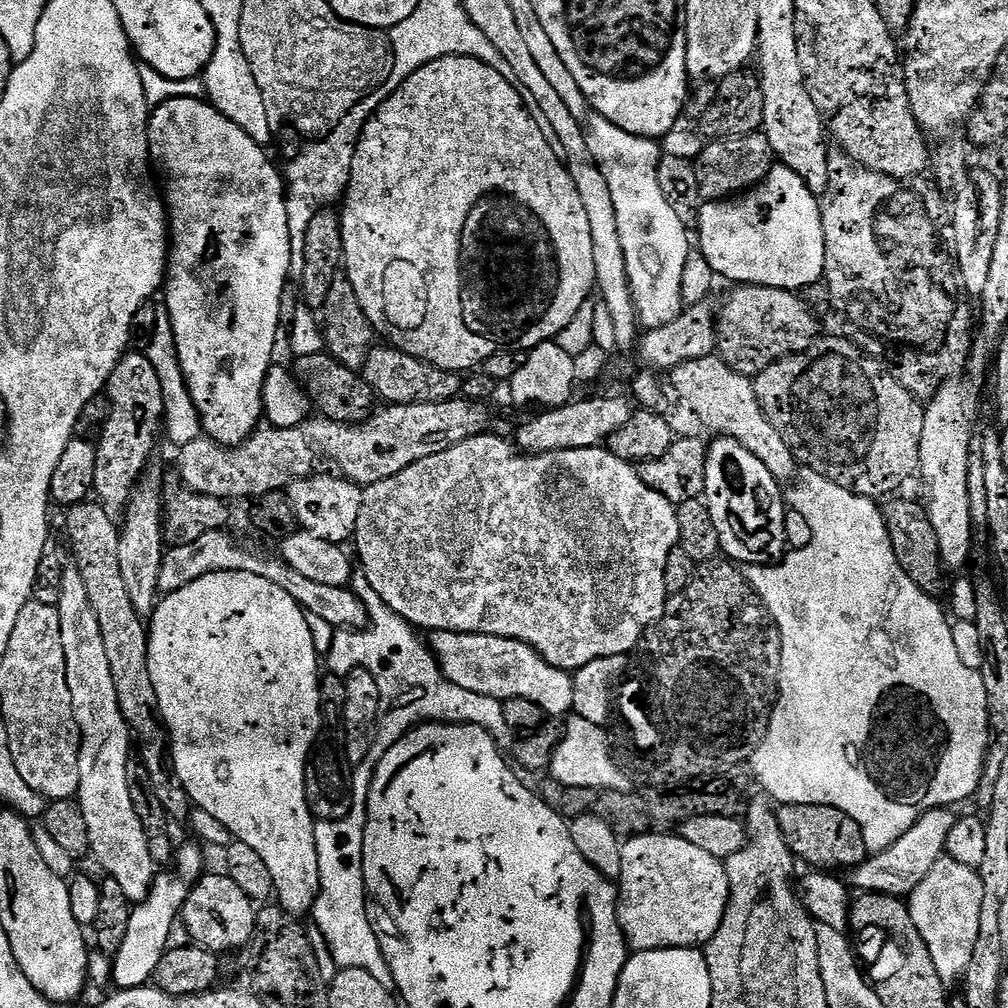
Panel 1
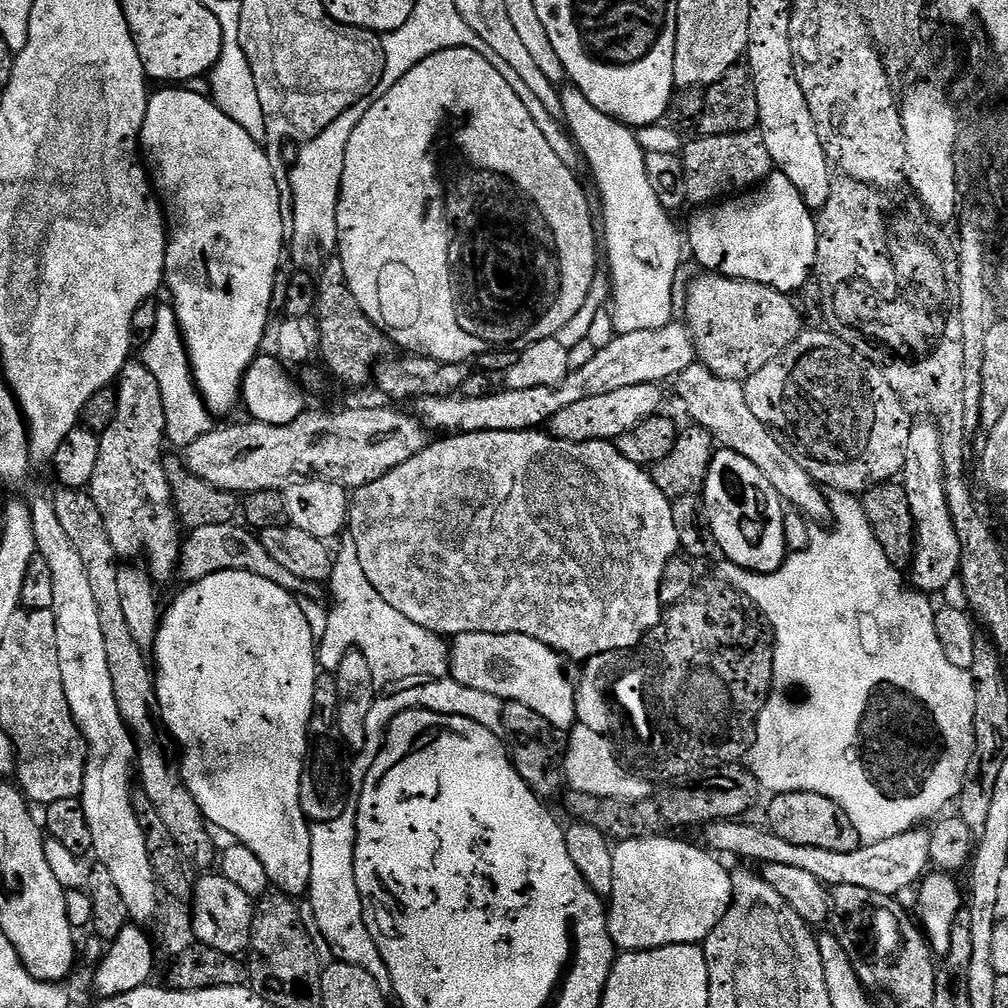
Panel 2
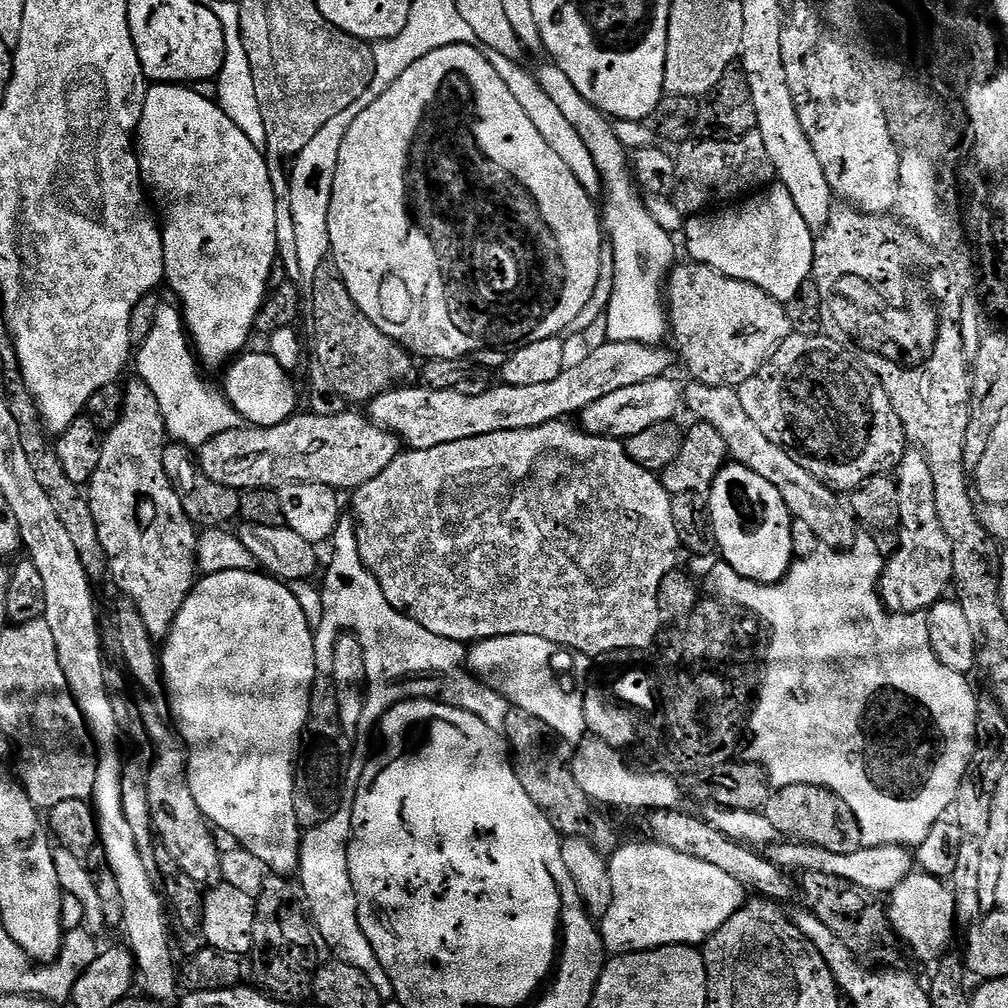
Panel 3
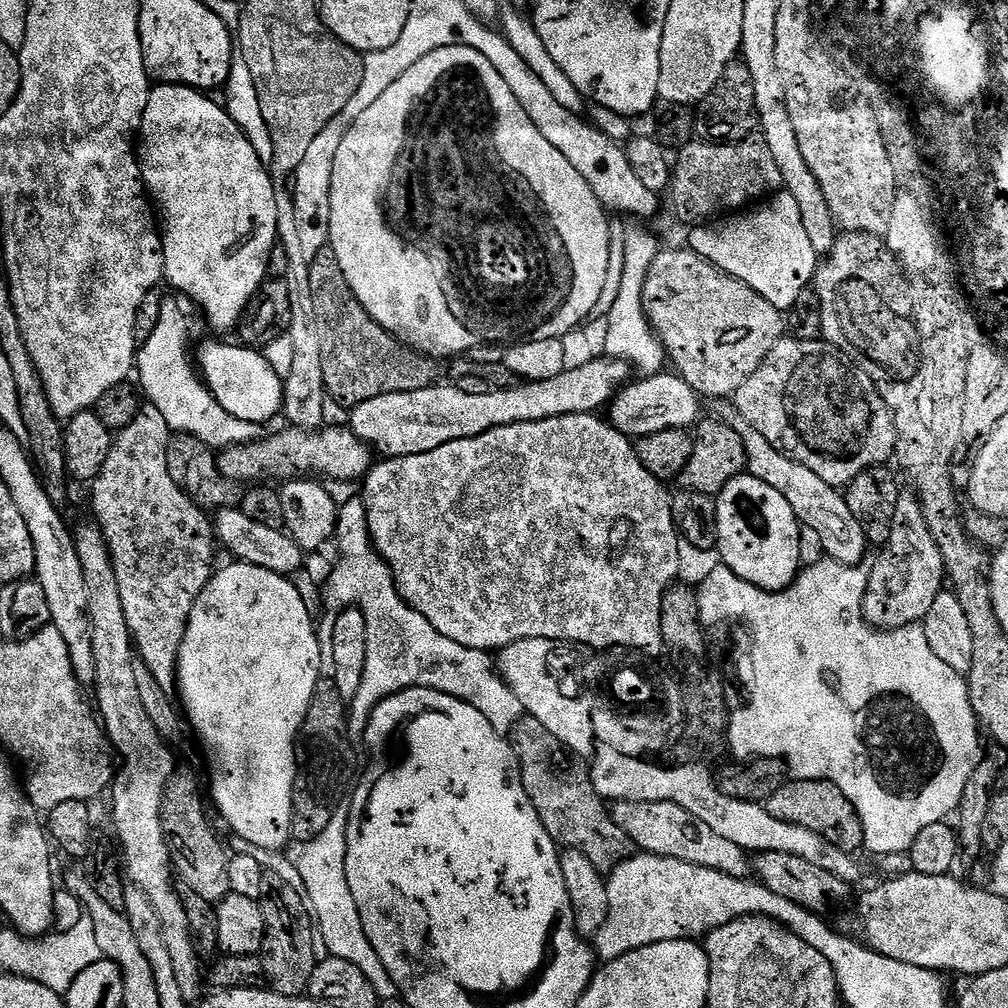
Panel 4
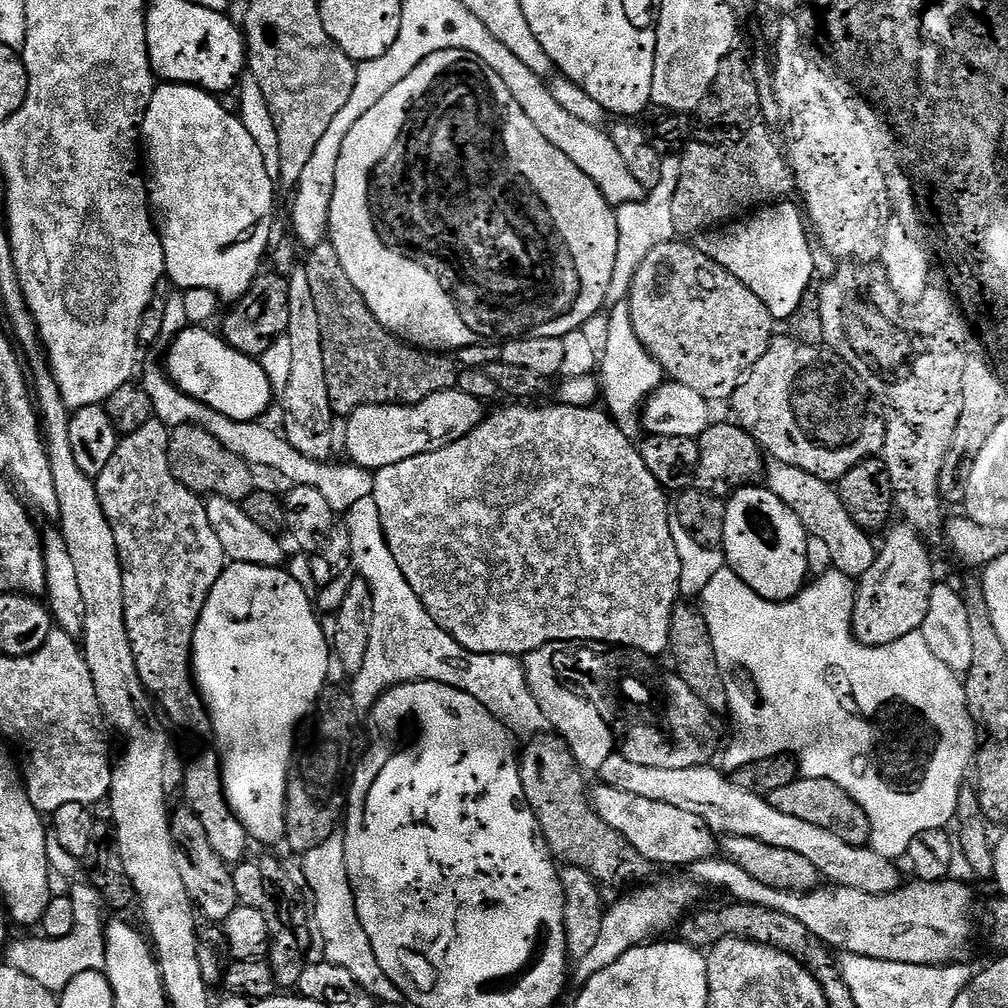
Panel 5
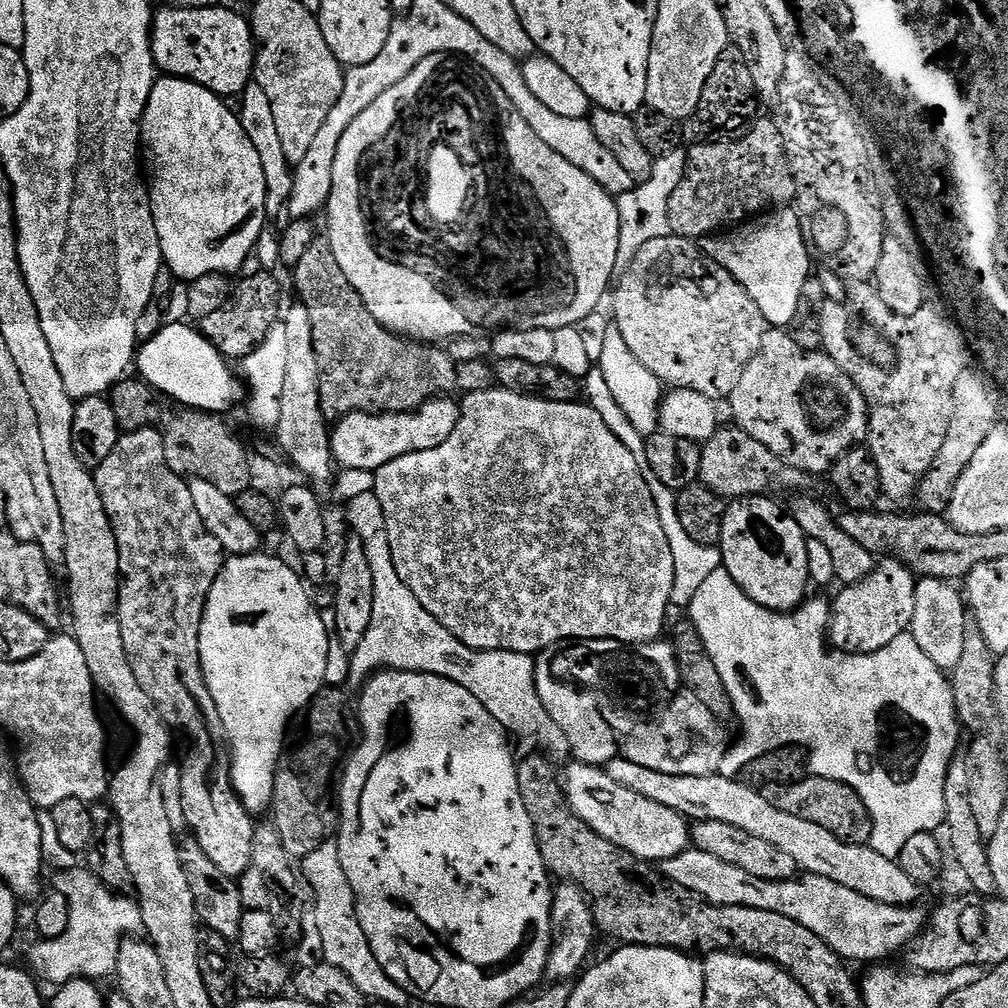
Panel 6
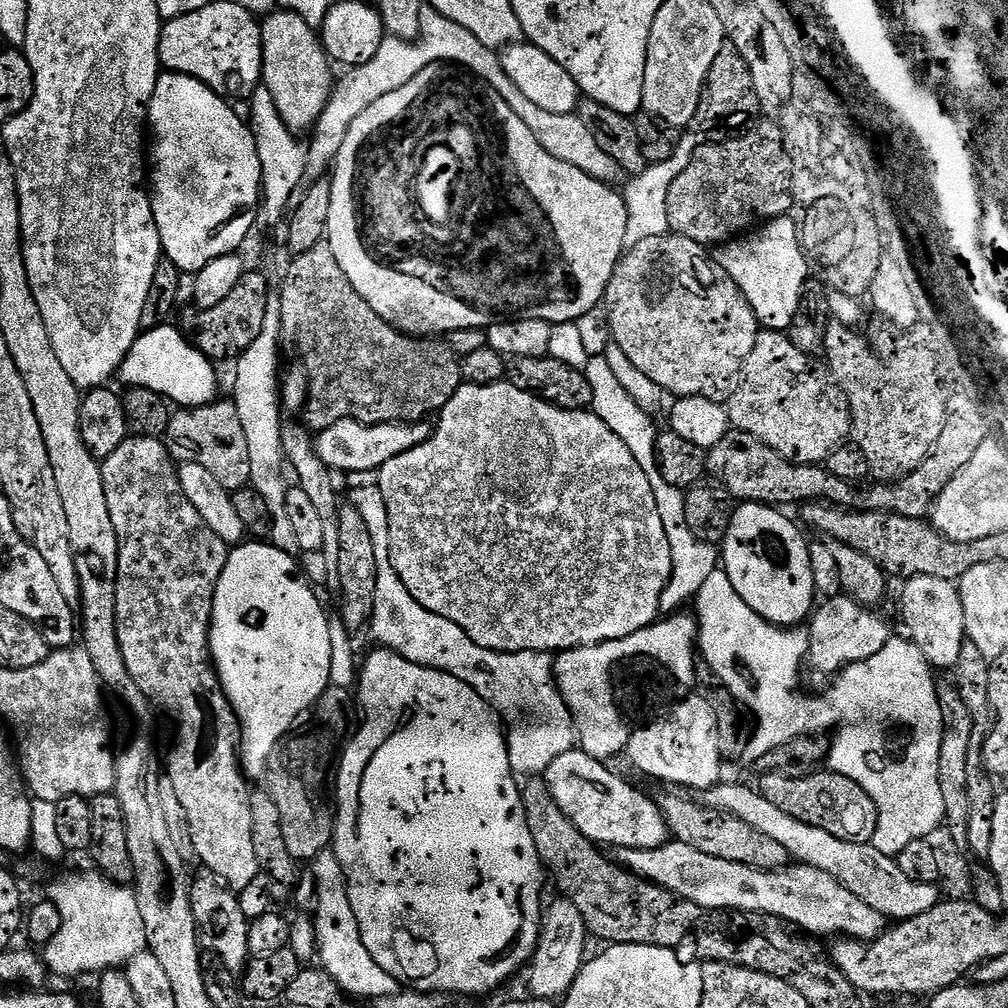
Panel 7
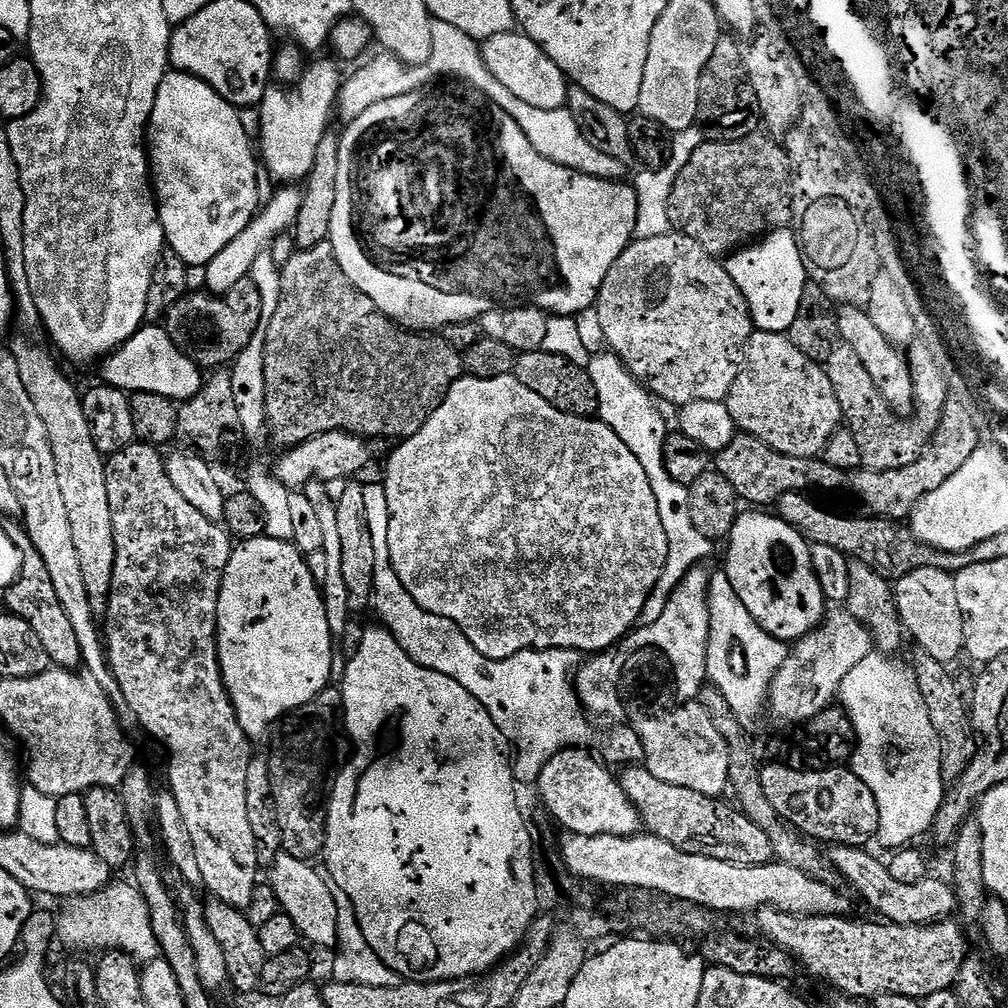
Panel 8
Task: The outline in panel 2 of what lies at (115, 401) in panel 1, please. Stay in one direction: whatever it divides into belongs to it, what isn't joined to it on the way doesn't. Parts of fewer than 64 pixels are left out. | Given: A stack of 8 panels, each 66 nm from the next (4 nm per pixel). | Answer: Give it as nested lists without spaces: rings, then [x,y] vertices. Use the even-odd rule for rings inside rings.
[[[129,362],[124,365],[124,369],[120,371],[120,375],[114,384],[116,397],[118,398],[118,414],[114,414],[114,422],[110,422],[110,426],[106,431],[99,433],[100,449],[98,450],[98,467],[94,470],[94,478],[90,485],[90,495],[94,498],[94,506],[98,506],[98,514],[102,514],[102,522],[106,522],[106,534],[110,534],[110,546],[114,546],[117,557],[124,562],[132,562],[135,556],[140,556],[144,552],[144,556],[148,559],[146,569],[152,580],[157,585],[168,584],[178,572],[180,563],[180,547],[182,545],[182,525],[179,516],[176,514],[176,505],[172,502],[172,491],[168,485],[168,476],[164,472],[162,457],[165,455],[166,449],[166,416],[163,413],[162,393],[159,390],[158,380],[146,368],[143,362]]]

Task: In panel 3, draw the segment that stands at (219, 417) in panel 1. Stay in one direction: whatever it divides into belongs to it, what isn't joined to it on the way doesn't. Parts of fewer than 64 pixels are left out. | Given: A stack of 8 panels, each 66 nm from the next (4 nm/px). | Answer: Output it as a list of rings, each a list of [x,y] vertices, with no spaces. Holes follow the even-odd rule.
[[[153,83],[149,87],[146,98],[144,99],[144,109],[142,110],[142,118],[140,119],[140,126],[138,129],[138,155],[140,157],[140,176],[144,180],[145,189],[153,197],[156,196],[164,203],[164,216],[162,212],[162,231],[164,233],[164,280],[167,287],[180,299],[182,305],[182,319],[186,325],[186,331],[190,337],[191,343],[194,345],[195,351],[198,353],[199,359],[205,364],[221,364],[227,365],[233,358],[239,357],[241,353],[249,347],[248,339],[254,336],[254,329],[256,326],[256,319],[260,316],[260,307],[263,306],[266,297],[269,295],[270,289],[268,286],[268,279],[271,276],[271,267],[278,259],[276,255],[276,234],[274,232],[274,214],[276,213],[276,199],[274,198],[274,186],[270,182],[270,170],[268,169],[268,162],[265,153],[254,146],[254,142],[250,142],[250,138],[246,138],[246,134],[242,134],[242,130],[238,130],[238,126],[234,126],[234,122],[230,122],[230,118],[222,111],[219,103],[215,100],[207,100],[202,98],[202,94],[196,94],[193,89],[188,86],[181,86],[179,84],[158,84]]]

